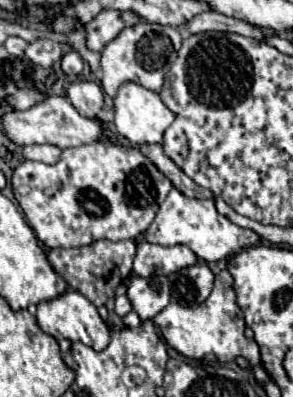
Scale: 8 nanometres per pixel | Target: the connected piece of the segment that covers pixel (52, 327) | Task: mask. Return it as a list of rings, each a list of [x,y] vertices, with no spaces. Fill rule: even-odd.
[[[67,290],[67,292],[59,294],[53,300],[39,302],[35,318],[39,322],[39,328],[43,332],[51,334],[55,340],[61,340],[61,336],[63,336],[63,338],[67,338],[71,342],[85,342],[87,346],[93,346],[93,350],[103,350],[109,344],[109,328],[107,328],[107,324],[101,320],[97,308],[77,290]]]

